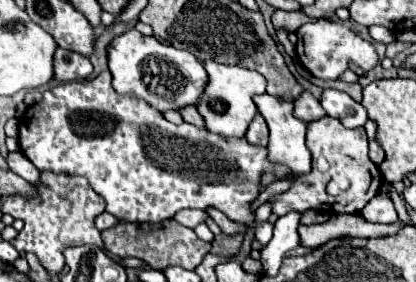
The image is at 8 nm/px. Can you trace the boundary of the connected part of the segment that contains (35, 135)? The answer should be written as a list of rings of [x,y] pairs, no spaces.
[[[102,72],[86,82],[70,82],[58,84],[44,92],[42,102],[30,106],[26,114],[20,118],[20,134],[18,134],[20,150],[28,156],[28,160],[38,170],[50,170],[58,174],[66,174],[70,178],[82,176],[90,182],[92,190],[100,194],[106,202],[106,210],[124,222],[148,222],[158,224],[162,220],[174,218],[178,210],[184,208],[218,208],[230,220],[242,222],[246,226],[254,226],[256,240],[266,246],[272,238],[272,224],[264,222],[260,226],[254,224],[254,214],[250,212],[250,204],[258,196],[260,176],[266,170],[274,170],[276,176],[286,176],[286,168],[272,166],[266,156],[266,148],[258,148],[242,140],[224,138],[212,134],[210,130],[194,128],[192,124],[170,124],[160,112],[154,112],[146,102],[134,100],[130,96],[118,96],[112,88],[112,74]]]

